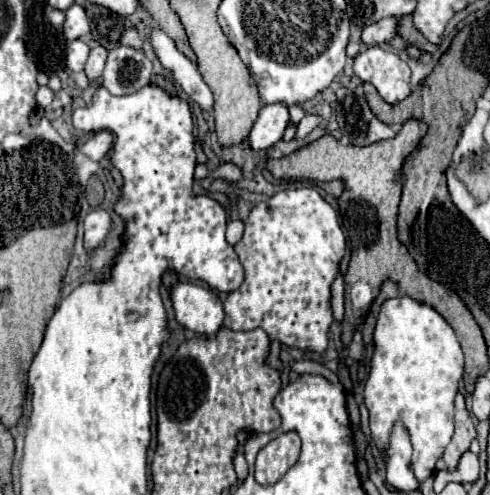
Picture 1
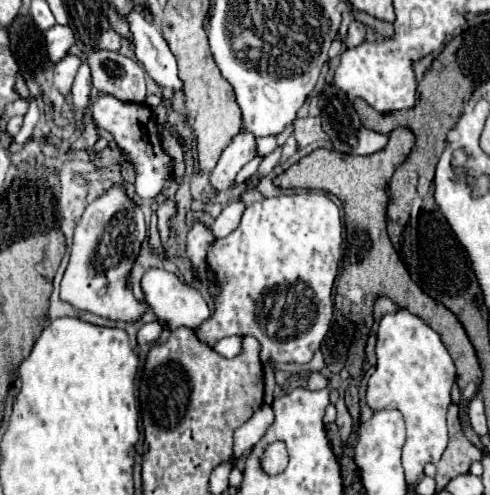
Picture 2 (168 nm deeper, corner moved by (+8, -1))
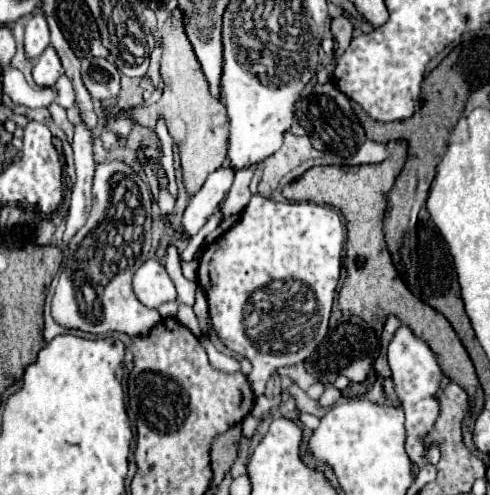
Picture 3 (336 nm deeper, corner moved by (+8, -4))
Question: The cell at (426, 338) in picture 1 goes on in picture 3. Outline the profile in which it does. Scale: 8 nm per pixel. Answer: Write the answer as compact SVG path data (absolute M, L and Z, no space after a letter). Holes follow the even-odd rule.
M402 325L396 331L396 337L392 339L392 343L388 347L388 363L392 369L392 381L396 387L396 395L402 401L402 409L406 413L406 433L408 433L406 453L418 467L422 467L426 463L436 465L440 459L440 451L436 447L426 449L422 445L422 437L432 429L432 425L438 417L436 393L440 389L442 371L436 361L436 355L432 353L432 349L428 349L428 345L424 341L420 341L420 337L416 337L408 327Z

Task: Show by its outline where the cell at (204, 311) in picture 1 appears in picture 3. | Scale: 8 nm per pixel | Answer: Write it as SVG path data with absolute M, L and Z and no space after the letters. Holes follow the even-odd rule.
M148 259L136 269L132 277L132 287L136 297L152 309L158 309L162 303L176 299L176 287L164 265L156 259Z

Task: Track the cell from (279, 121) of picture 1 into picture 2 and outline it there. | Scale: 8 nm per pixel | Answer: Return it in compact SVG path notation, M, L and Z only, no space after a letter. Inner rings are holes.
M240 130L240 134L228 144L222 152L216 168L210 172L210 182L216 190L228 188L236 174L256 156L256 136L248 130Z

